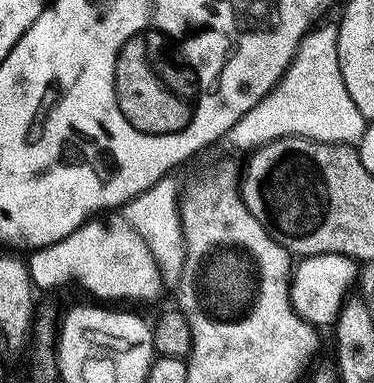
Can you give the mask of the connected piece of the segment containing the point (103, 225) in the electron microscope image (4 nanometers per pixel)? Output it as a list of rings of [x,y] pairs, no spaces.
[[[114,213],[107,217],[89,220],[70,237],[54,246],[44,247],[33,252],[28,259],[30,275],[35,288],[41,292],[50,291],[53,287],[60,287],[64,283],[74,281],[86,292],[98,298],[95,300],[111,303],[110,301],[136,301],[150,303],[161,297],[166,284],[160,271],[160,266],[154,261],[154,255],[142,237],[128,223],[121,214]]]

